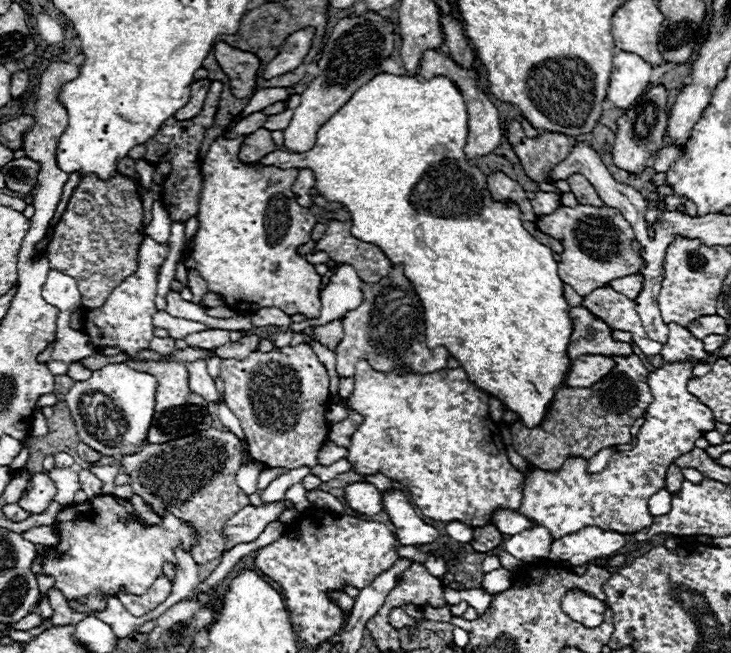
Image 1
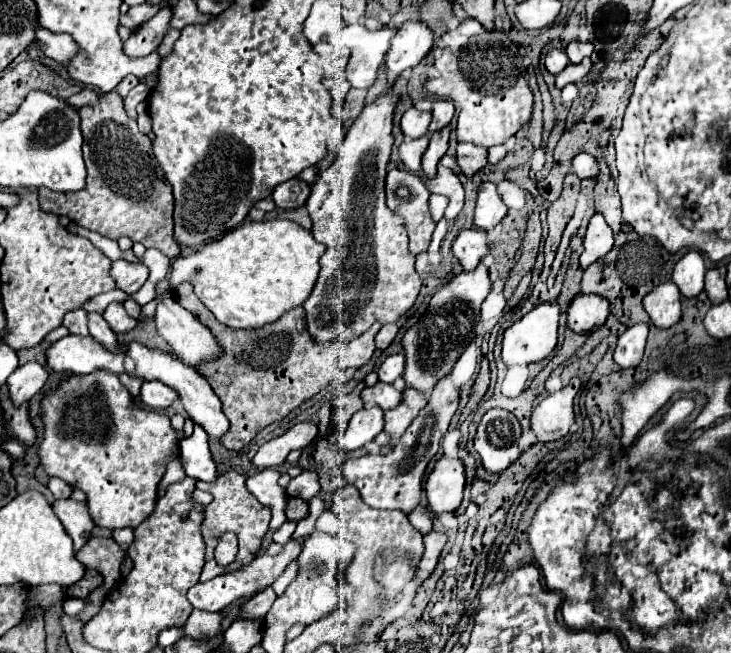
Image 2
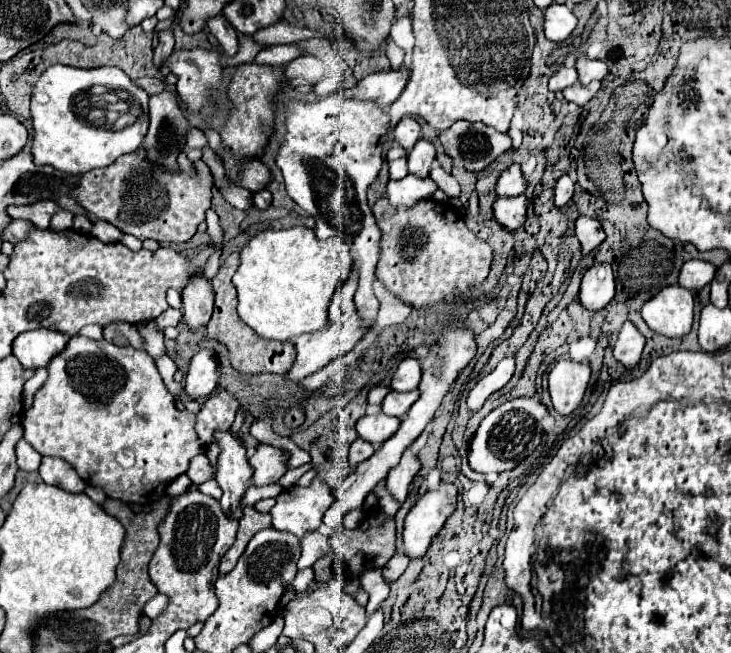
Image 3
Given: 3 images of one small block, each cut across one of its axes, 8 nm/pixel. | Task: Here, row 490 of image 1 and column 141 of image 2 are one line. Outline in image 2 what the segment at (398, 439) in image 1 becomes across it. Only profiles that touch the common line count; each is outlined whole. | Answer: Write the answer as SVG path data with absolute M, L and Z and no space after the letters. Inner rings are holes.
M98 370L86 376L60 380L60 384L42 400L42 422L44 440L40 444L40 460L44 470L86 494L88 512L96 526L110 530L126 526L136 528L152 514L158 500L158 482L166 472L166 462L178 454L176 432L172 430L168 416L138 408L116 374Z

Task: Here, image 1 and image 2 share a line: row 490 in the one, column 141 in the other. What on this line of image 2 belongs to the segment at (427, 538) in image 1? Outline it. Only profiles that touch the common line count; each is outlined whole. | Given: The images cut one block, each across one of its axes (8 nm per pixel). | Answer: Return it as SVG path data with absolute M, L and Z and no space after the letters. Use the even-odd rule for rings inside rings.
M158 380L144 382L142 390L140 390L140 400L154 410L168 408L176 398L178 398L178 394L172 388L166 388L164 384L158 384Z

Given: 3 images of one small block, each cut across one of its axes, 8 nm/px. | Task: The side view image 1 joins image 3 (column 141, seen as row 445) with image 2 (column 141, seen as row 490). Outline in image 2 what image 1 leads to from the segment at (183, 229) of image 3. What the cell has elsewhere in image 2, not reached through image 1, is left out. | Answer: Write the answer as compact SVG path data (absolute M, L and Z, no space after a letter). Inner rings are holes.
M116 90L102 94L94 106L78 108L78 114L84 138L82 152L88 170L86 186L78 192L38 188L42 210L56 216L68 216L82 228L112 240L128 236L132 242L142 242L146 248L156 248L174 260L180 254L180 246L173 237L174 197L170 184L166 184L162 172L156 168L154 156L150 156L150 138L144 136L150 132L148 114L138 116L136 126L136 120L126 114L122 96Z

